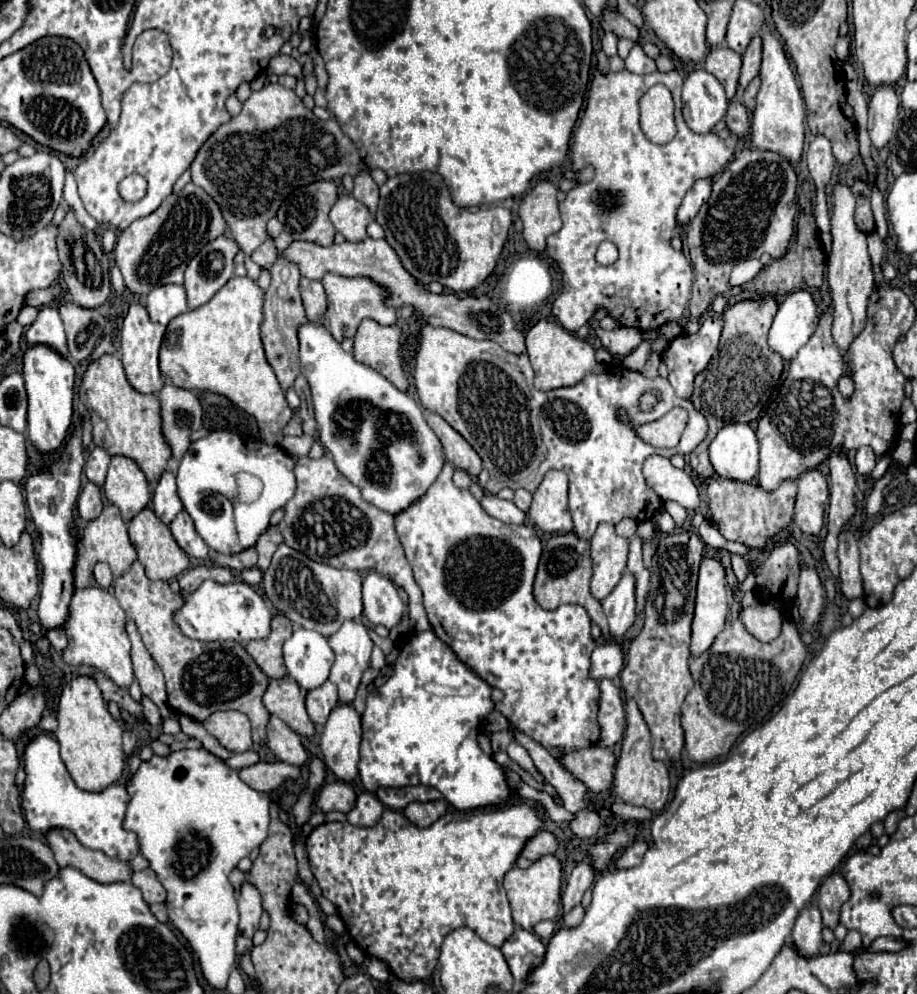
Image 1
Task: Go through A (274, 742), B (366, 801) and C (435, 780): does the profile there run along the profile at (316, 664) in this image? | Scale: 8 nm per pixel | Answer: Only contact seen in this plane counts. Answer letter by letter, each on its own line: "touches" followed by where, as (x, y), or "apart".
A: apart
B: apart
C: apart

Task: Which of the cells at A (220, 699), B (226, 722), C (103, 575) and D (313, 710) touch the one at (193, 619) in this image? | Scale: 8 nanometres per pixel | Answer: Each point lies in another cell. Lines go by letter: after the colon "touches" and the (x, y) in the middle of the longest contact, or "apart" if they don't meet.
A: touches (199, 639)
B: apart
C: apart
D: apart

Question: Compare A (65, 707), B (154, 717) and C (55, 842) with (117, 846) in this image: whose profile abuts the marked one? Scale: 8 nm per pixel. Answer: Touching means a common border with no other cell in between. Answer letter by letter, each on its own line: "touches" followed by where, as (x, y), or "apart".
A: touches (72, 777)
B: apart
C: touches (84, 845)

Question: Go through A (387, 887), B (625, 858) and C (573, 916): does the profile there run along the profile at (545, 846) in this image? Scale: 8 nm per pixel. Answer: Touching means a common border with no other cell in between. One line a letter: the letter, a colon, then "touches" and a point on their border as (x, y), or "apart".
A: touches (526, 844)
B: apart
C: apart

